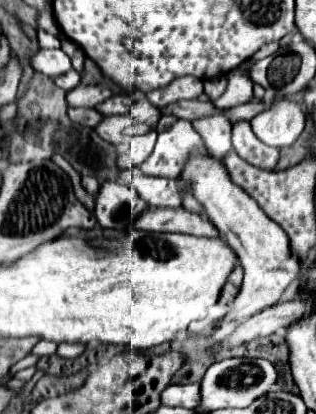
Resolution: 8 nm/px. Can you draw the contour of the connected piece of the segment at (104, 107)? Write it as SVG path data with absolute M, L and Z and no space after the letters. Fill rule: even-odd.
M113 95L111 99L107 99L105 103L101 103L101 107L95 107L101 115L125 115L129 113L129 105L125 103L123 95Z

